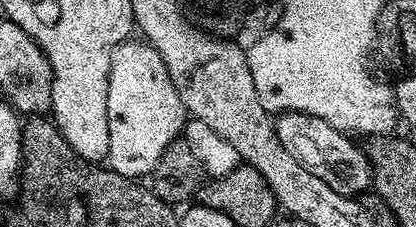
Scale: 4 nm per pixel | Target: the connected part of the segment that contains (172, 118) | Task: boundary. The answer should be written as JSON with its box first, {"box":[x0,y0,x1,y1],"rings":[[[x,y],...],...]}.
{"box":[106,41,186,180],"rings":[[[139,41],[121,42],[119,46],[113,48],[106,92],[106,116],[110,124],[110,152],[106,162],[114,173],[135,180],[151,175],[162,152],[166,152],[169,144],[181,137],[186,121],[184,101],[168,78],[168,70],[164,67],[164,61],[160,59],[160,53],[147,41]]]}

